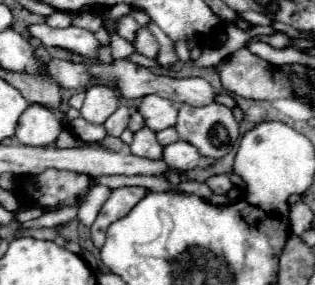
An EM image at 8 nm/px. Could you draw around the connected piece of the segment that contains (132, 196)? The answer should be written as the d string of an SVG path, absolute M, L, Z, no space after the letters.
M117 188L111 192L109 200L103 204L97 220L91 226L91 240L97 248L101 248L105 244L105 232L107 228L117 222L119 218L123 218L149 190L147 188Z

